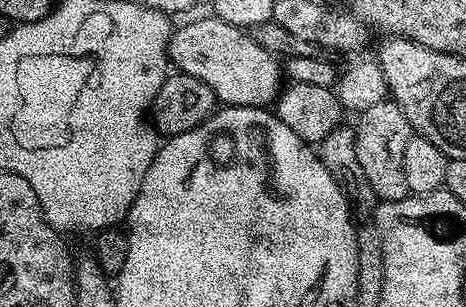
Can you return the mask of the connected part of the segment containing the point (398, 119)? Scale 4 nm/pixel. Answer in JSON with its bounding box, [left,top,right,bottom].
[354,98,412,201]

